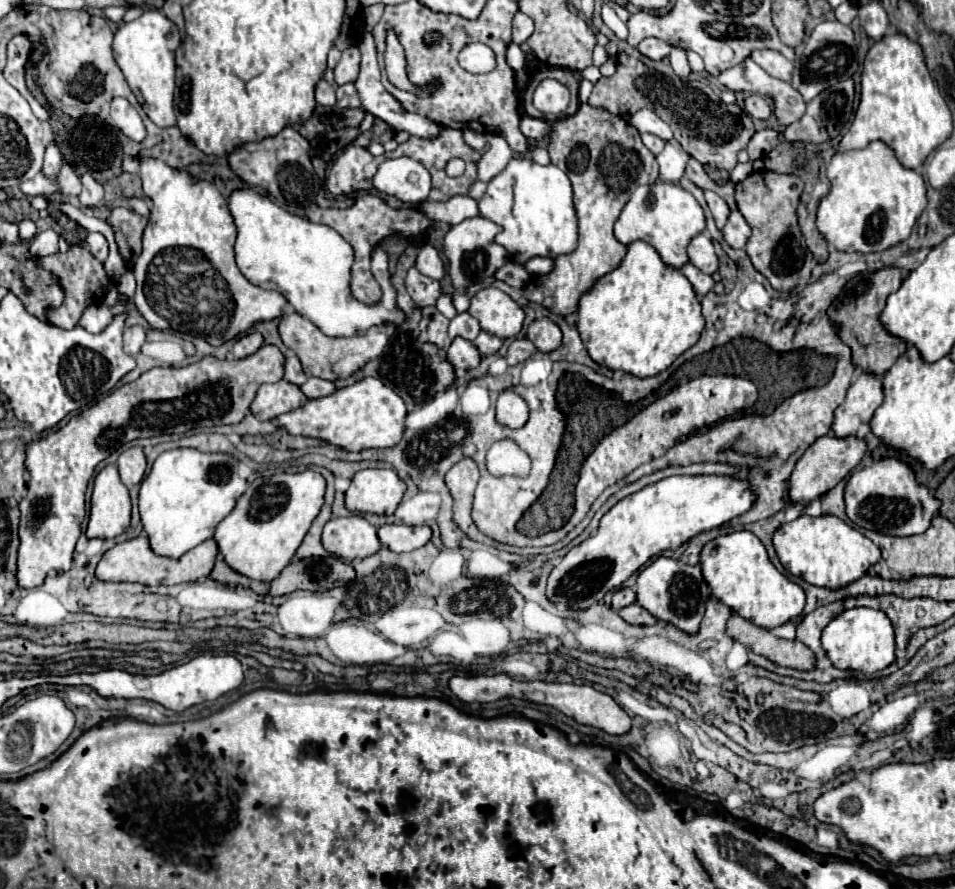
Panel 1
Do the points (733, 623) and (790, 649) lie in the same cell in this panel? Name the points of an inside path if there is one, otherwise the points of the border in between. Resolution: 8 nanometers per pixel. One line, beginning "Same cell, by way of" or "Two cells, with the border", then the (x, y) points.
Same cell, by way of (762, 639)

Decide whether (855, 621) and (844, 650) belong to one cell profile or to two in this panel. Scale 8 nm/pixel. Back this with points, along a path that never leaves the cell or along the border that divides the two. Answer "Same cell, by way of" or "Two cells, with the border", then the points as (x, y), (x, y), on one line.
Same cell, by way of (857, 637)

